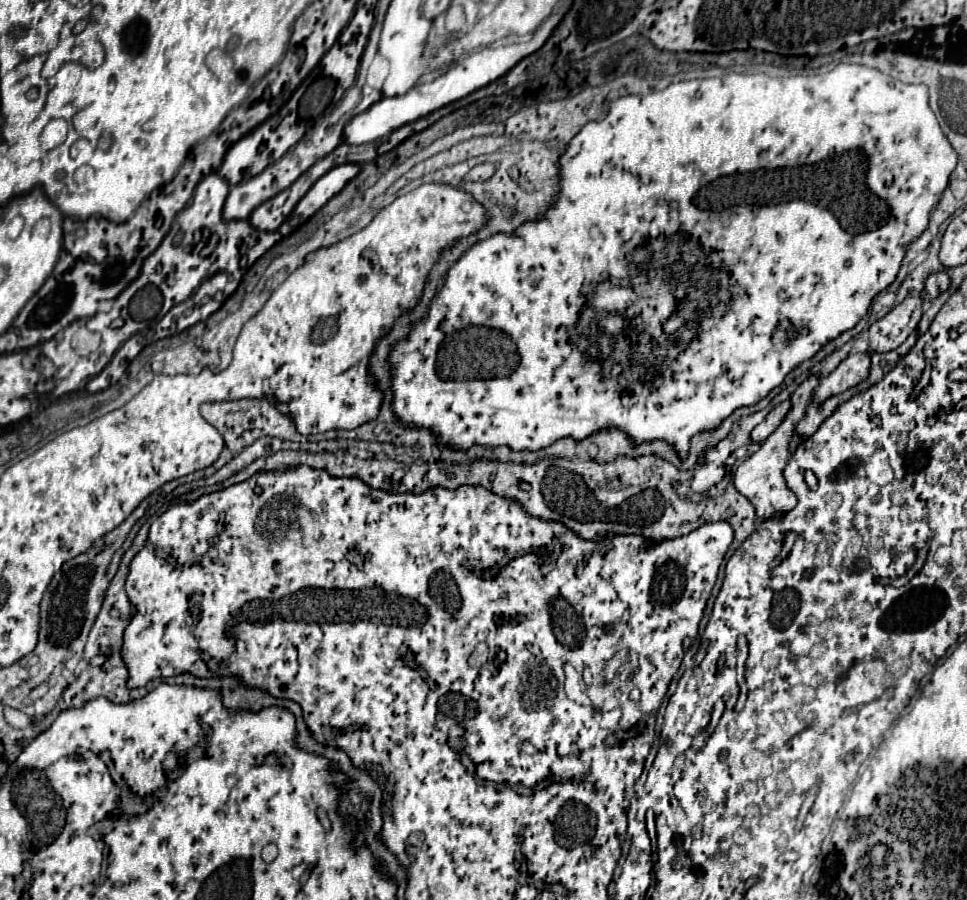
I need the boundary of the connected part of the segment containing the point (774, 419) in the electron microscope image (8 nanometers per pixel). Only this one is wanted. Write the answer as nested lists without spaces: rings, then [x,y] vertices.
[[[783,401],[781,405],[777,405],[777,407],[751,431],[751,441],[753,441],[753,443],[763,443],[763,441],[779,427],[779,423],[781,423],[783,417],[787,415],[789,407],[791,407],[791,401]]]

